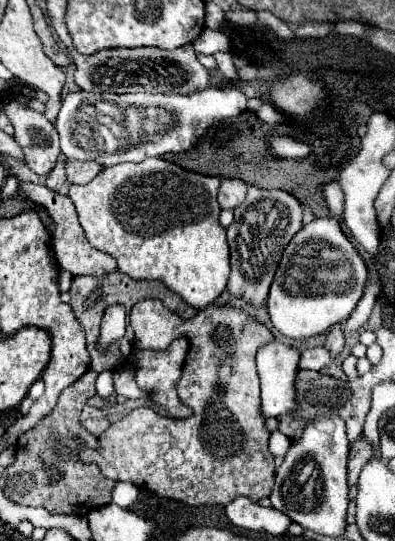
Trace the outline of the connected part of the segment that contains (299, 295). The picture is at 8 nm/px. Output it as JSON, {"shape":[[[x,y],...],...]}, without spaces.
{"shape":[[[329,182],[325,186],[325,196],[333,216],[315,218],[315,222],[309,222],[293,236],[283,252],[267,298],[273,326],[293,340],[325,334],[331,326],[343,324],[367,286],[367,266],[337,222],[343,210],[339,182]]]}

